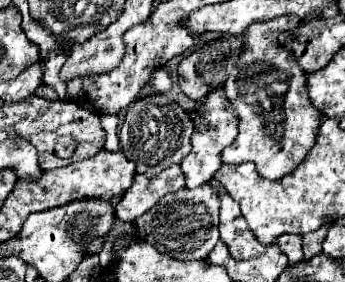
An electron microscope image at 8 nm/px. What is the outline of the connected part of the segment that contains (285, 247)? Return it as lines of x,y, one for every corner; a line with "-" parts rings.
283,234
283,236
279,236
277,244
279,244
281,250
287,254
289,264
295,264
295,262
303,260
303,236

